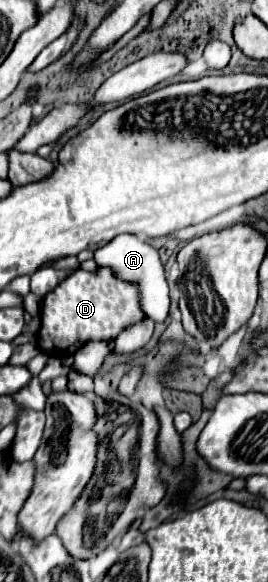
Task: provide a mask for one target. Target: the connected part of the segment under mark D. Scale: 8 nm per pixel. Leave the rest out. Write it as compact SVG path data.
M99 268L99 272L77 270L63 280L53 292L43 298L41 304L41 330L39 348L51 356L65 356L79 350L89 340L117 338L123 328L141 320L139 292L135 286L119 282L111 270Z

